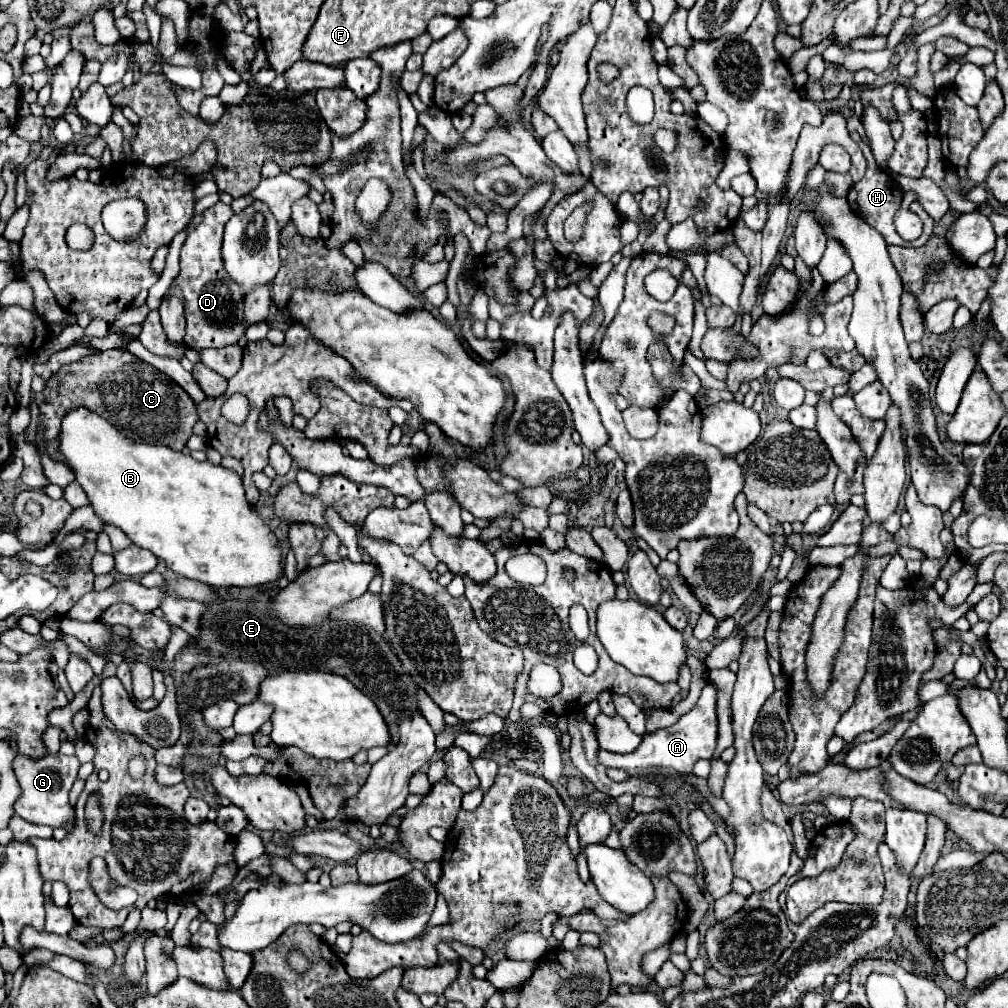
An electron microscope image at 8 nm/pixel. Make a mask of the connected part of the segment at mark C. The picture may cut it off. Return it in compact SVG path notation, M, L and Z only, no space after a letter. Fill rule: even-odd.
M114 349L62 365L58 373L48 379L46 389L36 395L36 403L44 415L46 447L52 459L56 459L56 435L60 433L60 419L64 417L64 411L78 405L96 411L130 439L168 445L176 451L186 447L192 427L198 421L196 403L178 383L156 371L152 365L136 359L128 351Z

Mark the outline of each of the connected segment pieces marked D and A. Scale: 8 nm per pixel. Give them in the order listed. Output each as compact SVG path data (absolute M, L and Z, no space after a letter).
M218 201L202 215L196 215L188 225L188 237L180 251L180 277L178 283L184 295L186 307L186 335L184 343L190 349L204 347L228 347L240 341L244 335L244 293L224 269L222 261L222 231L228 219L234 215L230 205Z
M706 685L702 689L698 703L686 715L682 715L674 725L652 731L652 733L644 733L640 747L632 753L618 755L618 753L598 749L598 763L604 765L606 769L624 769L634 777L638 777L638 775L644 777L658 769L676 771L680 775L692 775L694 763L700 759L710 759L712 751L716 747L716 711L714 711L714 707L716 707L716 691L712 685Z

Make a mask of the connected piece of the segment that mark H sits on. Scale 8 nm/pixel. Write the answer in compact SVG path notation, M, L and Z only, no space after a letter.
M860 139L860 149L862 149L862 153L864 153L864 157L866 157L866 161L868 161L868 167L866 167L866 175L864 175L864 179L862 181L858 181L858 183L854 183L852 187L850 187L850 191L848 191L848 203L850 203L850 209L858 215L858 217L862 217L872 229L876 229L884 239L886 239L886 243L890 243L890 245L908 245L908 247L920 247L920 245L924 245L926 241L928 241L928 237L932 235L932 227L934 227L934 219L918 205L918 203L914 203L914 213L922 219L922 225L924 225L924 231L922 231L922 235L916 239L916 241L904 241L900 235L898 235L898 231L896 231L896 227L894 227L894 215L896 215L896 211L900 209L900 203L902 203L902 189L900 189L900 185L892 179L892 177L888 177L886 173L882 173L880 171L880 167L876 165L876 161L874 161L874 155L872 155L872 151L870 151L870 147Z

